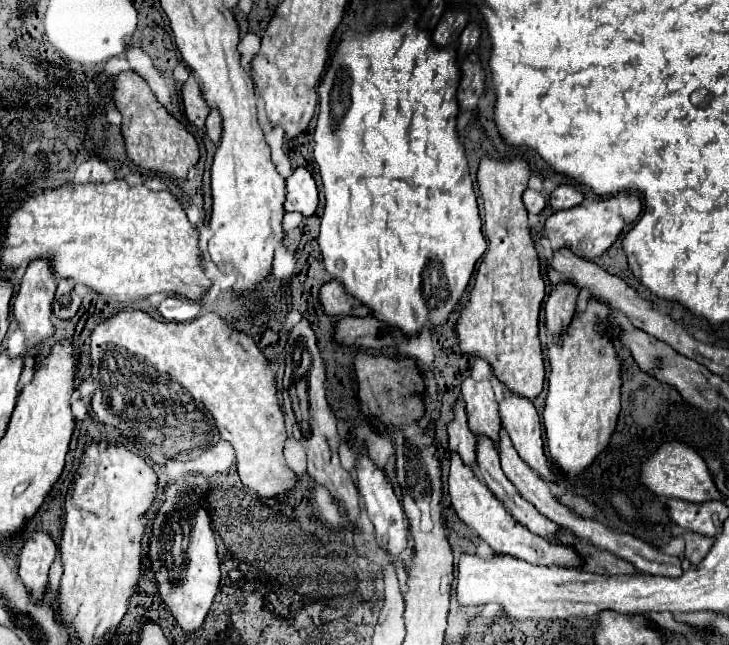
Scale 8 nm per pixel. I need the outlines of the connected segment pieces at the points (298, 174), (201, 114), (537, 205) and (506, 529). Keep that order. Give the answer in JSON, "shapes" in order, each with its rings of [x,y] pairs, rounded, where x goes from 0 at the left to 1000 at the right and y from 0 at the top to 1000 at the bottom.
{"shapes":[[[[410,259],[394,278],[394,312],[391,327],[410,327],[418,336],[432,330],[438,315],[438,298],[429,271]]],[[[259,119],[259,126],[254,126],[254,132],[248,138],[248,150],[251,150],[251,166],[254,166],[257,184],[267,197],[278,197],[281,181],[287,178],[287,166],[276,150],[276,141],[273,141],[267,119]]],[[[723,293],[723,296],[717,299],[717,315],[720,315],[720,321],[723,321],[726,330],[742,330],[742,327],[748,324],[748,309],[745,309],[745,302],[737,299],[737,296],[728,296],[728,293]]],[[[619,705],[619,730],[616,730],[616,746],[613,746],[613,761],[616,761],[621,789],[627,792],[630,805],[643,820],[649,820],[679,857],[698,857],[712,867],[720,867],[723,873],[750,876],[750,879],[753,876],[783,879],[783,882],[800,879],[800,867],[794,867],[794,860],[783,848],[761,845],[761,842],[753,842],[750,836],[739,836],[723,817],[717,817],[712,808],[706,808],[701,802],[701,795],[679,774],[679,767],[674,767],[674,761],[668,761],[668,752],[660,749],[652,740],[652,733],[646,727],[641,727],[627,705]]]]}

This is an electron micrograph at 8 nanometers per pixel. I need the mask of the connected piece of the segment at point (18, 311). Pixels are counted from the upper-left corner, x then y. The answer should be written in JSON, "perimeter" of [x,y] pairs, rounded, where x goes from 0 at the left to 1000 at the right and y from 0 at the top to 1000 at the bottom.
{"perimeter":[[[59,402],[43,405],[40,414],[34,417],[34,426],[32,426],[26,454],[23,454],[21,470],[18,470],[21,498],[26,501],[29,510],[37,510],[37,513],[34,513],[34,535],[37,535],[37,541],[48,538],[45,526],[62,529],[62,526],[73,522],[73,516],[75,516],[75,504],[73,504],[73,498],[70,498],[70,488],[73,488],[70,473],[73,473],[73,460],[75,460],[75,445],[78,445],[78,433],[70,426],[67,408],[59,405]]]}

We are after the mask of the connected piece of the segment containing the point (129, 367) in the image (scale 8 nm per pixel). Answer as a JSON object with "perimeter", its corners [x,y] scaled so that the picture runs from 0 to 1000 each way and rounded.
{"perimeter":[[[163,482],[130,504],[122,532],[122,550],[125,584],[130,597],[125,634],[133,653],[144,662],[160,665],[174,690],[193,699],[207,718],[224,721],[232,712],[270,712],[278,699],[300,684],[303,671],[303,678],[322,696],[325,733],[336,755],[361,771],[388,767],[405,755],[405,733],[394,724],[388,709],[394,668],[377,612],[377,581],[364,572],[361,547],[353,541],[350,529],[342,519],[314,507],[298,485],[278,485],[273,498],[226,501],[213,498],[199,482]]]}

